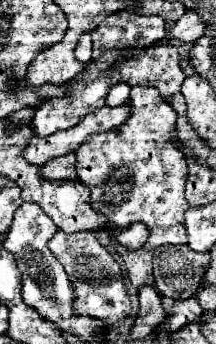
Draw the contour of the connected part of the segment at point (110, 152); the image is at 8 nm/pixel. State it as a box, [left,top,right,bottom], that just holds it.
[75,86,189,288]

